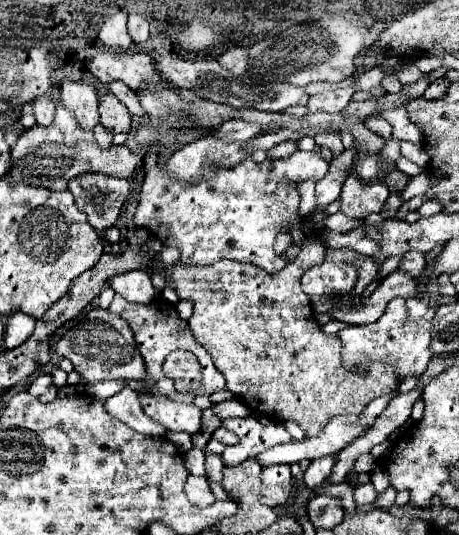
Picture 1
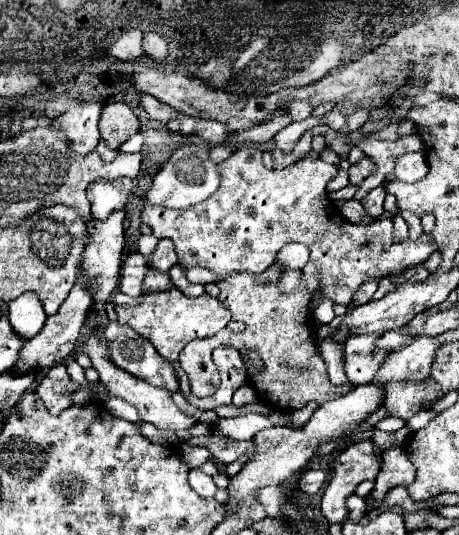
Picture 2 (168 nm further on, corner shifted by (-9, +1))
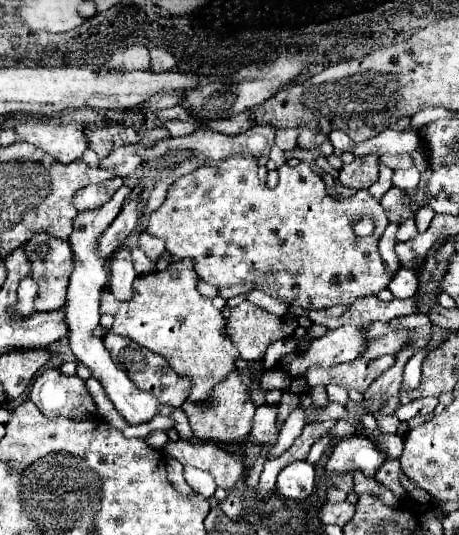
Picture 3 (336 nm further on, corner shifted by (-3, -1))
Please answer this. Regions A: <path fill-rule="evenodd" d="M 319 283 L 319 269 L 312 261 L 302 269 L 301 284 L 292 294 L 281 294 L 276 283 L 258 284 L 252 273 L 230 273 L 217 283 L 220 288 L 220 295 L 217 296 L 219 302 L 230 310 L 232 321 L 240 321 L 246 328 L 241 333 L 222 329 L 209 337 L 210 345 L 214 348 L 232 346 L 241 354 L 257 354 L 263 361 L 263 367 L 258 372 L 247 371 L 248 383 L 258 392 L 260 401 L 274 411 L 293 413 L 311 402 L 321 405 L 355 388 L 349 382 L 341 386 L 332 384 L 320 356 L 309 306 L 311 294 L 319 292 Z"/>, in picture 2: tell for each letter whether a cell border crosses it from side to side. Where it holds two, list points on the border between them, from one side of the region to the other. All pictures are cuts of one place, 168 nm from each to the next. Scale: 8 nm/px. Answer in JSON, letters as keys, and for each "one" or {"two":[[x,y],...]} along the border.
{"A":"one"}

